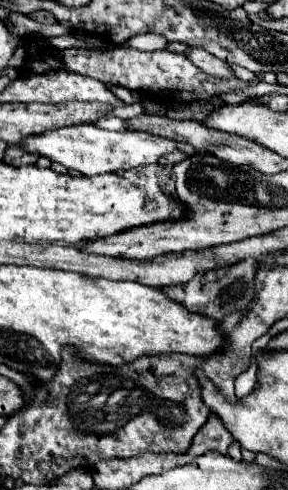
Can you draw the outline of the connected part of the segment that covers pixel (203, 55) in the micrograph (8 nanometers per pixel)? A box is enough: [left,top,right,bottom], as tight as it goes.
[186,49,236,77]

